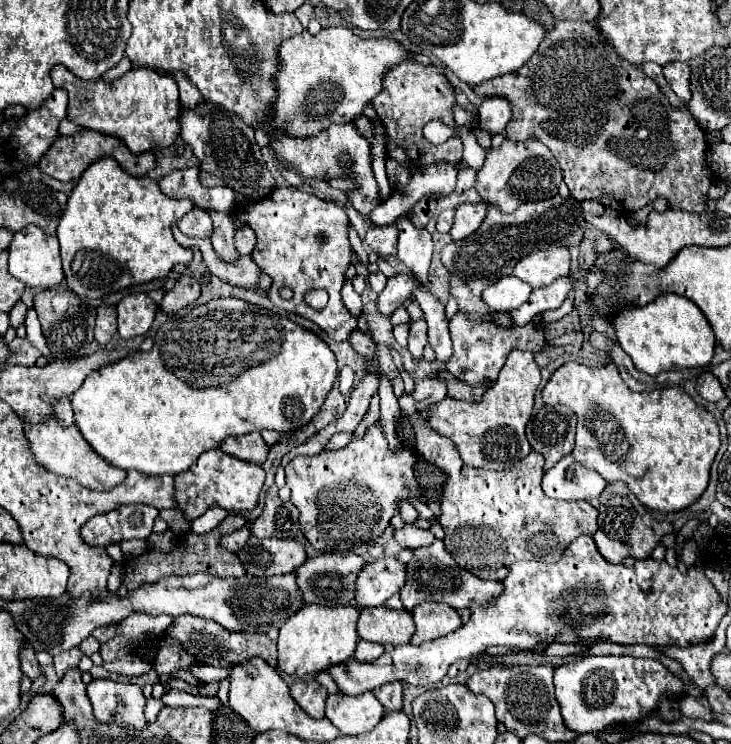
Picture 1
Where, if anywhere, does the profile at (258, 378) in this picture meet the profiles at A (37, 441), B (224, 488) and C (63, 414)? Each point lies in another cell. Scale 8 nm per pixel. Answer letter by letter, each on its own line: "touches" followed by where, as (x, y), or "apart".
A: touches (96, 451)
B: touches (195, 461)
C: touches (72, 409)

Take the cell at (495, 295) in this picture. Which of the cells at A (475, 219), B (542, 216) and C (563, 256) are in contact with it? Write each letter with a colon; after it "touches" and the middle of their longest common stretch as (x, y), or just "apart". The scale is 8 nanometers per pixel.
A: apart
B: touches (494, 283)
C: touches (523, 280)

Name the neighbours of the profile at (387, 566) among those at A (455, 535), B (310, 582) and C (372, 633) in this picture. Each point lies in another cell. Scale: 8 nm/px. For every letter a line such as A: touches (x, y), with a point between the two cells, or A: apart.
A: apart
B: touches (354, 581)
C: touches (372, 607)

